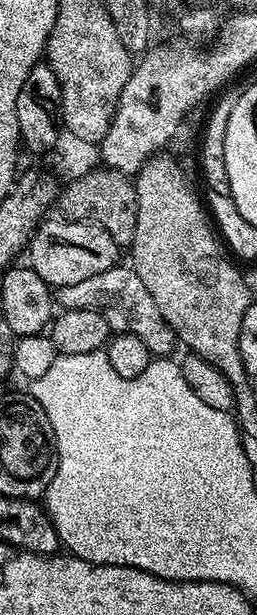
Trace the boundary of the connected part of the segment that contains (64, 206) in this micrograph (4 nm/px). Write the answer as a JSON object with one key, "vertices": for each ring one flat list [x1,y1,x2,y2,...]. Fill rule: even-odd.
{"vertices":[[97,167,82,178,69,182,58,194,56,209,67,221,89,221,92,225,99,225,120,247,130,246,136,235,136,189,127,174,117,173,115,169]]}

